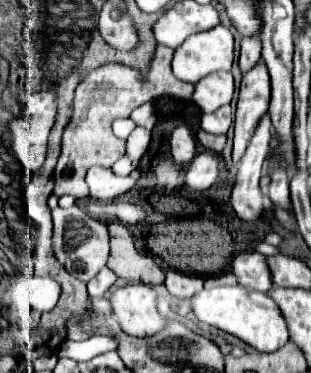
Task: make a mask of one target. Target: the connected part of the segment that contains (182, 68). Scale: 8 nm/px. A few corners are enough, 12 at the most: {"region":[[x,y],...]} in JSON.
{"region":[[217,25],[173,55],[177,79],[197,83],[231,71],[233,35]]}

